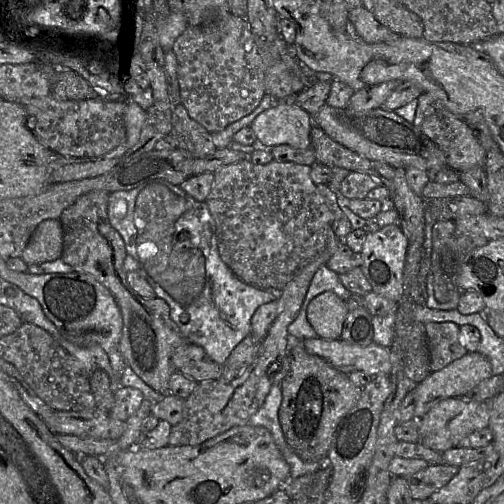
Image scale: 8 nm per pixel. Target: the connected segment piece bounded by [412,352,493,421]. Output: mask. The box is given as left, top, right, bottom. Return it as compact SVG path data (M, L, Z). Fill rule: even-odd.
M468 352L443 369L431 372L412 388L415 398L413 420L421 419L442 400L463 397L492 375L489 359L479 352Z

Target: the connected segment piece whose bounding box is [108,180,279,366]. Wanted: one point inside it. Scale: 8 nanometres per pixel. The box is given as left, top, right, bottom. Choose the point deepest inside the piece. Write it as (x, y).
(167, 231)

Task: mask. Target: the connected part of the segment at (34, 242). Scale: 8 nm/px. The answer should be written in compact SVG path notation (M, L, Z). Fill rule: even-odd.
M45 220L32 233L20 258L27 265L40 265L60 259L62 253L63 228L60 220Z

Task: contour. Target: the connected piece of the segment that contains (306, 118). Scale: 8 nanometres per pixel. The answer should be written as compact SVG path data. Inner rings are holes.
M286 100L259 114L251 128L260 147L270 149L286 144L304 149L310 146L310 132L314 125L309 113L293 100Z

